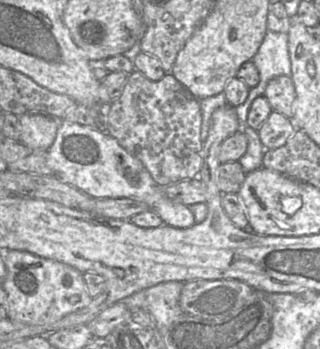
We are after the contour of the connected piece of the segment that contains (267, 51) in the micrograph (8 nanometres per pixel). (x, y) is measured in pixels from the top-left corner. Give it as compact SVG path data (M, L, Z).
M268 30L252 61L259 71L260 80L256 86L250 88L245 102L236 107L241 128L247 125L252 102L256 97L264 95L268 82L280 75L291 77L288 33Z

